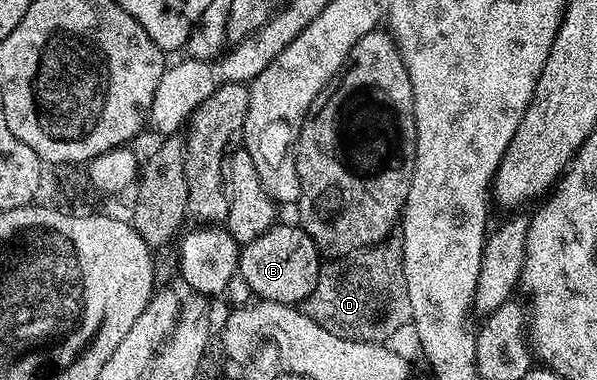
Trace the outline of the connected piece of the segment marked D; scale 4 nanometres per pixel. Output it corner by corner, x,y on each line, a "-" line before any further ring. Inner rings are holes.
388,236
376,246
368,246
360,251
348,262
343,260
326,261
319,270
317,284
313,291
299,304
300,310
305,316
316,321
323,327
336,332
344,332
348,337
361,339
376,344
386,343
395,332
401,328
407,328
412,320
413,307
410,303
408,289
404,278
404,252
403,239
399,236
-
387,303
390,312
382,320
374,321
375,312
379,304

